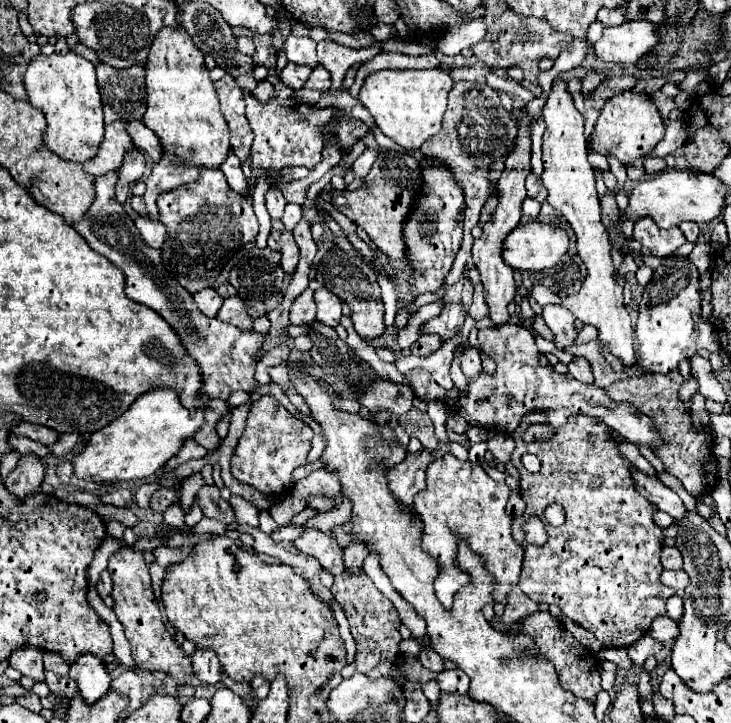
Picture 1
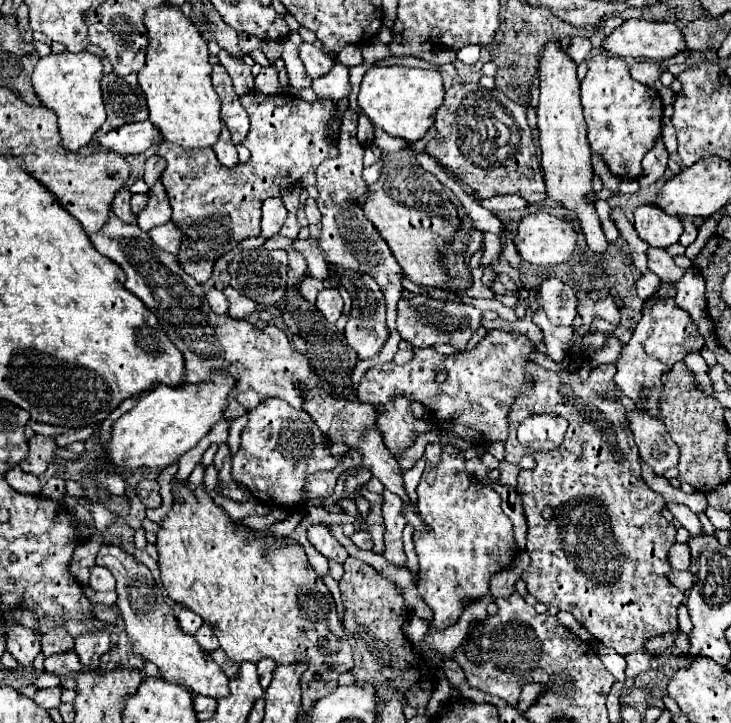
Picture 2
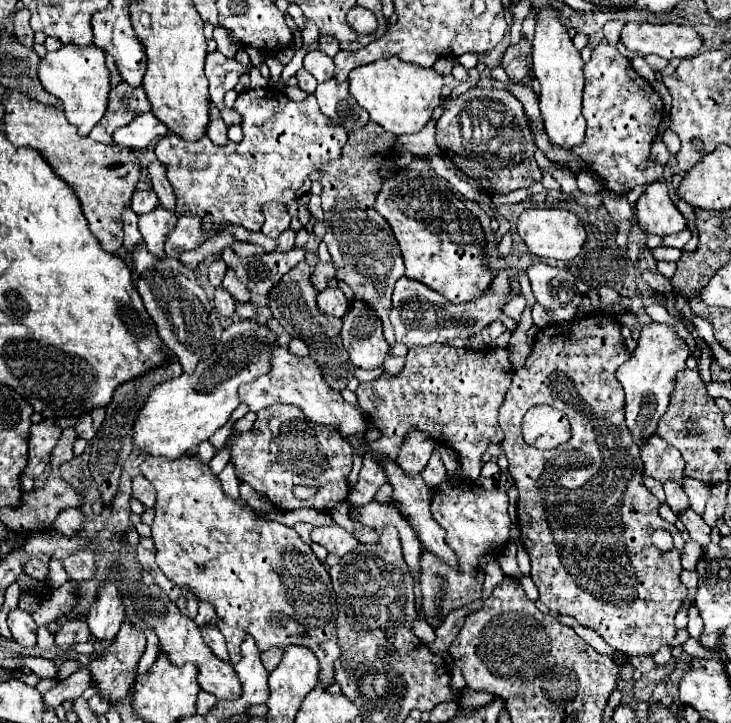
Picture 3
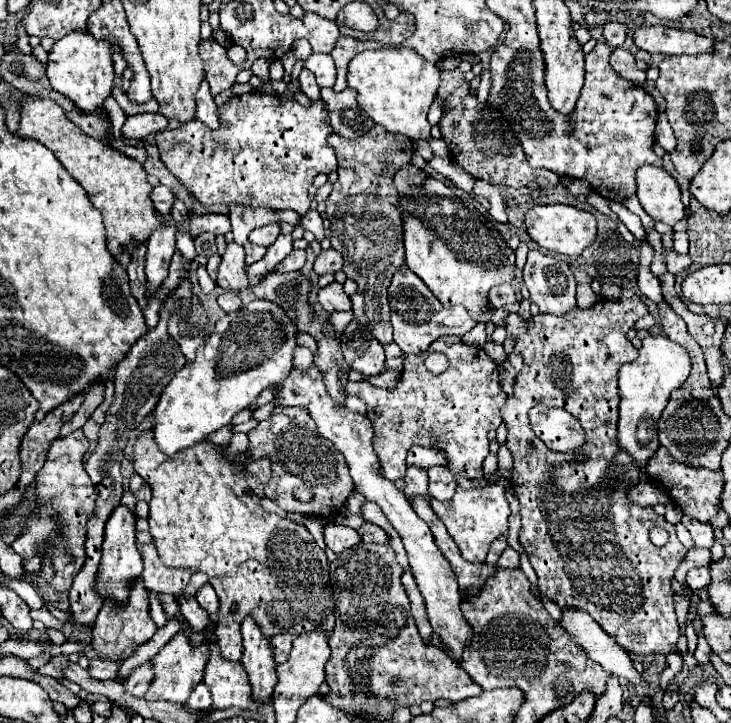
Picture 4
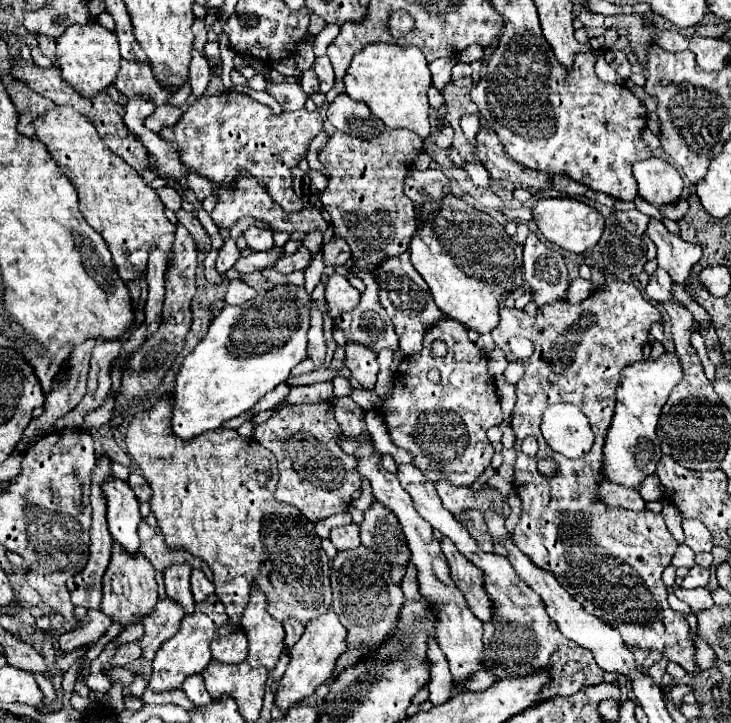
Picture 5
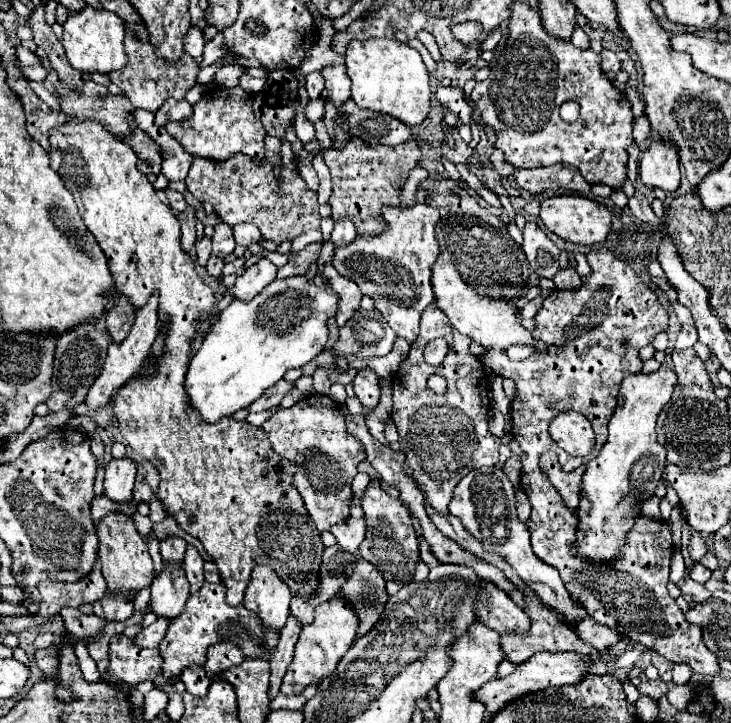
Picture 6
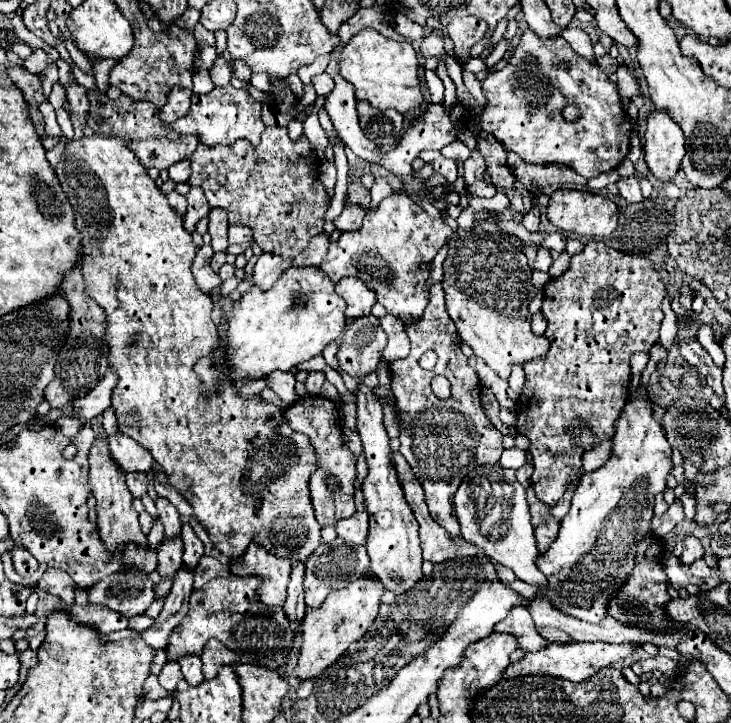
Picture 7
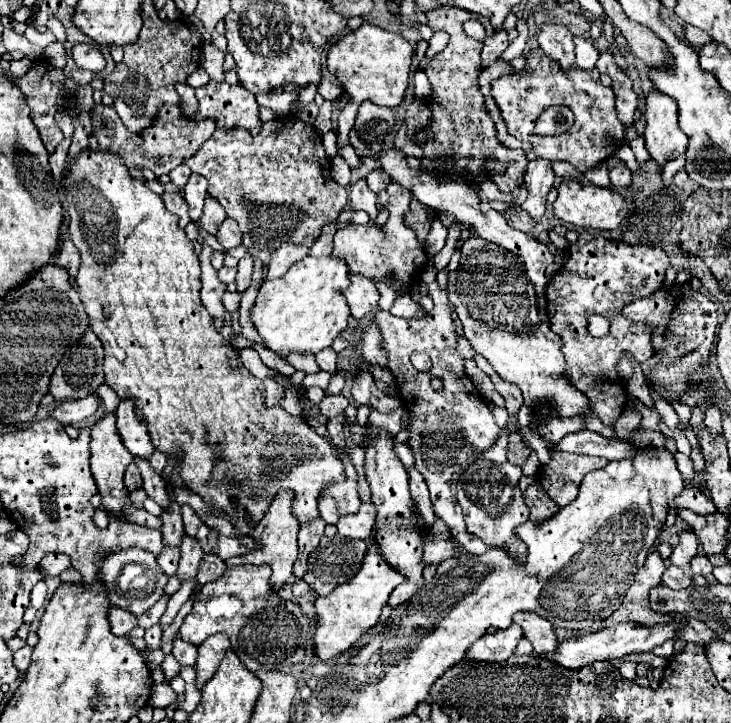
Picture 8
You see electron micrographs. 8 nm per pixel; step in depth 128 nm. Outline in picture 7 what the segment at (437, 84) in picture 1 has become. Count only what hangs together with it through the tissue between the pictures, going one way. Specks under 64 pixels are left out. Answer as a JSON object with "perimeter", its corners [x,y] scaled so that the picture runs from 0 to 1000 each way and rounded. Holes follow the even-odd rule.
{"perimeter":[[[495,41],[479,53],[479,58],[468,66],[465,75],[465,102],[484,116],[487,136],[503,138],[512,149],[528,152],[539,149],[547,158],[558,158],[572,149],[577,136],[577,122],[572,111],[572,77],[561,58],[534,55],[514,41]]]}

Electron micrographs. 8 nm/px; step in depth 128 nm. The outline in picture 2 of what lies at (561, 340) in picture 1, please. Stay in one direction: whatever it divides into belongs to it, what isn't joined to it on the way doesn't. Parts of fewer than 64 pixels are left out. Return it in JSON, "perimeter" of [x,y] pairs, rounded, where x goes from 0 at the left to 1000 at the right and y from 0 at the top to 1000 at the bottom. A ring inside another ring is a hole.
{"perimeter":[[[747,385],[739,396],[741,426],[758,451],[782,451],[788,437],[788,407],[763,385]]]}

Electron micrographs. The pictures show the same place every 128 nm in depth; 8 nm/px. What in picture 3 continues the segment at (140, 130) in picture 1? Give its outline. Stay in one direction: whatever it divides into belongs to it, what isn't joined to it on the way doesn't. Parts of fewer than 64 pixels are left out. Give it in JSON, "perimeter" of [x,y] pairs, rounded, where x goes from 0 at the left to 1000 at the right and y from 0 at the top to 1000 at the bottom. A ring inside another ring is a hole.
{"perimeter":[[[211,221],[211,224],[202,227],[202,249],[205,249],[208,263],[216,268],[219,282],[224,288],[241,293],[241,288],[238,288],[238,282],[241,282],[238,279],[238,266],[235,266],[235,257],[233,257],[230,246],[227,246],[227,232],[224,232],[224,227],[219,227],[219,221]]]}

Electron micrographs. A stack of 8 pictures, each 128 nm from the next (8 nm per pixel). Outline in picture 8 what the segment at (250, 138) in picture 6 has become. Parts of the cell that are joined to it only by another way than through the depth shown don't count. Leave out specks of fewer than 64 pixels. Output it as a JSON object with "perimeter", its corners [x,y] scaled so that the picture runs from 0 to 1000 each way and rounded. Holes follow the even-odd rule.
{"perimeter":[[[287,113],[279,122],[268,122],[271,152],[263,166],[293,166],[295,177],[317,180],[337,177],[350,188],[358,177],[356,147],[345,127],[334,124],[328,116],[315,119],[312,113]]]}

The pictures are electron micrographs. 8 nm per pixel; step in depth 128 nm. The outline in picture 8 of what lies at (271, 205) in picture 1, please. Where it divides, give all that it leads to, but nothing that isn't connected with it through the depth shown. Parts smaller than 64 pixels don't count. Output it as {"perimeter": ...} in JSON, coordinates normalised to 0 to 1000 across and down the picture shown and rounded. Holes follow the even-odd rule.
{"perimeter":[[[309,302],[309,304],[304,307],[295,329],[298,329],[298,335],[301,335],[309,346],[331,337],[331,321],[328,321],[326,310],[323,310],[317,302]]]}

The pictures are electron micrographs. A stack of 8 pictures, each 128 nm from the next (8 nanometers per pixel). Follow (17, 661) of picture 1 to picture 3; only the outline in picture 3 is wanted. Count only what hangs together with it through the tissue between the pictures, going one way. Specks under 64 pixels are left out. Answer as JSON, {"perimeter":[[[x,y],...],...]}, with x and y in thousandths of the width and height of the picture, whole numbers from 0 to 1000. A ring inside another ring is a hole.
{"perimeter":[[[27,841],[16,844],[11,849],[11,866],[14,866],[14,874],[16,874],[16,882],[22,888],[27,888],[30,893],[36,896],[44,896],[49,891],[49,860],[44,858],[44,852]]]}

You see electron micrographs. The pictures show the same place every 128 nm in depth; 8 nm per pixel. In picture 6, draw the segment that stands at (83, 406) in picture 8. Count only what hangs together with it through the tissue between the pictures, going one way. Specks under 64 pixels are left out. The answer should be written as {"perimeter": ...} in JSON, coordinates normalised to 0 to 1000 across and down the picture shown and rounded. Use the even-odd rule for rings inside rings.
{"perimeter":[[[213,404],[205,409],[205,415],[197,420],[197,426],[192,426],[186,432],[186,445],[178,456],[178,462],[172,465],[170,473],[159,476],[153,473],[150,481],[148,481],[148,492],[142,498],[142,506],[140,506],[140,517],[129,526],[126,537],[120,539],[120,548],[118,548],[118,559],[123,567],[134,567],[134,564],[142,564],[150,550],[153,550],[153,542],[167,537],[181,520],[186,520],[194,509],[194,501],[197,495],[205,490],[205,479],[211,473],[211,467],[216,465],[216,409]]]}

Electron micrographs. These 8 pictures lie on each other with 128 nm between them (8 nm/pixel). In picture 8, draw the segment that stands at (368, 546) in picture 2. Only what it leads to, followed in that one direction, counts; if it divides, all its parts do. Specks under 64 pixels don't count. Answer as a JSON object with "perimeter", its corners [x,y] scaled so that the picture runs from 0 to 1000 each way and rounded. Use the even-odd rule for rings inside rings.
{"perimeter":[[[506,581],[501,584],[501,603],[503,603],[503,617],[501,617],[501,639],[498,639],[498,656],[501,664],[506,669],[509,678],[509,697],[514,700],[514,761],[520,763],[520,769],[525,769],[528,777],[536,780],[536,786],[542,786],[542,791],[553,794],[555,805],[547,808],[531,835],[536,841],[542,841],[544,835],[561,830],[577,811],[580,811],[580,799],[577,799],[577,761],[580,761],[580,744],[577,744],[577,730],[572,730],[572,714],[569,714],[569,703],[566,694],[561,689],[561,678],[558,678],[558,656],[555,647],[550,645],[547,633],[539,625],[539,606],[536,600],[528,598],[528,592],[517,592],[512,586],[506,586]]]}

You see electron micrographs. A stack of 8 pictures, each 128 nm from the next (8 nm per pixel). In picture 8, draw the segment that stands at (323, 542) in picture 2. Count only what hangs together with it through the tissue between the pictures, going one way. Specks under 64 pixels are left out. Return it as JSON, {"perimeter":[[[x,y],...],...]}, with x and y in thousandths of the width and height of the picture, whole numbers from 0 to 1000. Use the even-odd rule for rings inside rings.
{"perimeter":[[[509,694],[495,697],[487,711],[476,711],[462,719],[462,739],[473,744],[490,744],[490,747],[503,747],[512,733],[512,716],[514,716],[514,703]]]}

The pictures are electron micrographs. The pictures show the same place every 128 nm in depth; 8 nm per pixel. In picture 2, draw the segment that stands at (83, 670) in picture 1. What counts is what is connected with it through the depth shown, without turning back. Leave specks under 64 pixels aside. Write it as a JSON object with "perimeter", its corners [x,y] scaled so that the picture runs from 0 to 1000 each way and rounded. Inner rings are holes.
{"perimeter":[[[145,863],[145,871],[131,874],[131,877],[115,877],[109,882],[104,882],[101,899],[109,910],[109,918],[115,921],[115,927],[137,927],[140,916],[137,907],[142,902],[148,902],[150,896],[150,877],[156,874],[153,863]]]}

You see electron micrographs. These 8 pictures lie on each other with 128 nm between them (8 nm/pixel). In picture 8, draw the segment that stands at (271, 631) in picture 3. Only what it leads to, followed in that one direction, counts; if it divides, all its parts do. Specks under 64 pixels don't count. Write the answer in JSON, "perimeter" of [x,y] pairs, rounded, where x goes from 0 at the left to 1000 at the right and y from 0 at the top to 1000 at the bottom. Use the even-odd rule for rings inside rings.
{"perimeter":[[[115,205],[115,210],[109,210],[96,227],[90,227],[90,238],[85,246],[88,254],[88,266],[90,266],[90,277],[93,277],[93,299],[96,299],[96,310],[93,310],[93,326],[101,335],[101,340],[109,349],[112,357],[112,368],[109,376],[104,382],[104,393],[107,393],[107,404],[109,404],[109,415],[115,418],[115,426],[120,432],[123,440],[123,454],[131,459],[131,465],[140,470],[142,476],[142,517],[145,517],[145,531],[159,542],[159,548],[164,553],[183,553],[186,559],[186,573],[192,581],[200,584],[208,614],[213,622],[219,622],[222,628],[227,628],[230,633],[244,633],[244,656],[252,664],[254,675],[271,686],[276,686],[276,692],[290,700],[295,708],[306,708],[312,711],[317,728],[326,733],[326,739],[342,739],[345,730],[350,730],[350,725],[358,719],[361,708],[367,705],[367,697],[375,692],[375,686],[386,678],[399,678],[402,680],[402,694],[399,694],[399,708],[408,719],[408,725],[421,725],[427,719],[435,716],[435,686],[440,672],[449,672],[454,667],[471,667],[471,645],[462,633],[457,633],[454,628],[454,617],[446,606],[435,603],[410,575],[397,575],[391,573],[383,562],[364,562],[364,545],[361,545],[361,528],[347,523],[337,509],[331,509],[317,476],[290,451],[290,437],[285,434],[285,429],[276,423],[274,418],[274,365],[271,365],[271,354],[265,349],[265,337],[254,329],[252,315],[244,313],[241,296],[230,293],[224,288],[224,279],[216,268],[211,268],[197,249],[186,249],[178,243],[175,230],[167,227],[164,216],[159,216],[150,207],[126,207],[126,205]],[[293,877],[285,885],[279,885],[279,891],[271,896],[271,916],[268,916],[268,949],[276,952],[290,932],[295,929],[301,913],[306,910],[306,905],[315,899],[315,885],[306,877]]]}

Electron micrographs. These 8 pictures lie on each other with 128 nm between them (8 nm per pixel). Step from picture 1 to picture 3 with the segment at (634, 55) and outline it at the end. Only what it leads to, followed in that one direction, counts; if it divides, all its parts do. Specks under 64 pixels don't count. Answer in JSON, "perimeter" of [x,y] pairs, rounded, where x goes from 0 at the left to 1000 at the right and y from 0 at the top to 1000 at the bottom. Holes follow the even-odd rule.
{"perimeter":[[[856,30],[848,47],[848,58],[867,75],[900,75],[911,83],[947,80],[960,69],[955,44],[930,33],[886,33]]]}

